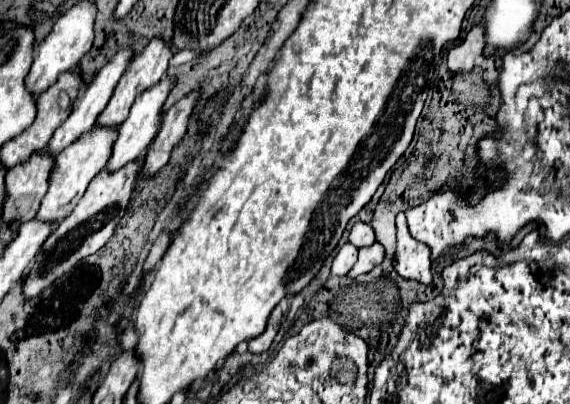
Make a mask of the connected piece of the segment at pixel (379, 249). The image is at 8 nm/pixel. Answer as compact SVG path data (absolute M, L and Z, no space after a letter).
M374 243L370 247L362 247L358 251L358 261L356 265L348 271L350 279L356 279L358 275L364 275L368 271L372 271L376 265L380 265L384 259L384 247L380 243Z

